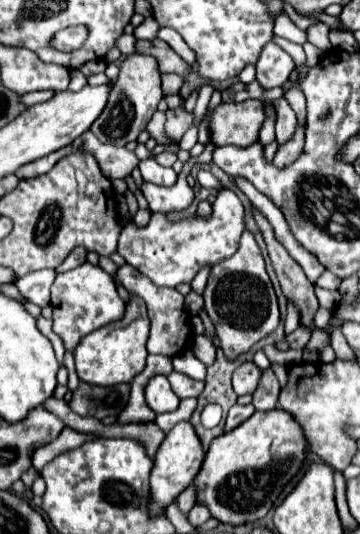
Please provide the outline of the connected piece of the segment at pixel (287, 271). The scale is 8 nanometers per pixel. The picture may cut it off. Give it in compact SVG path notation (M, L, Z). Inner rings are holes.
M255 212L255 220L257 220L257 226L261 228L261 232L265 236L269 256L271 256L275 274L281 282L283 294L287 296L287 300L293 300L293 304L297 304L297 310L301 312L301 326L305 326L309 330L315 330L313 316L315 316L319 304L317 304L317 298L313 294L313 284L307 280L303 268L275 240L273 226L259 212Z

